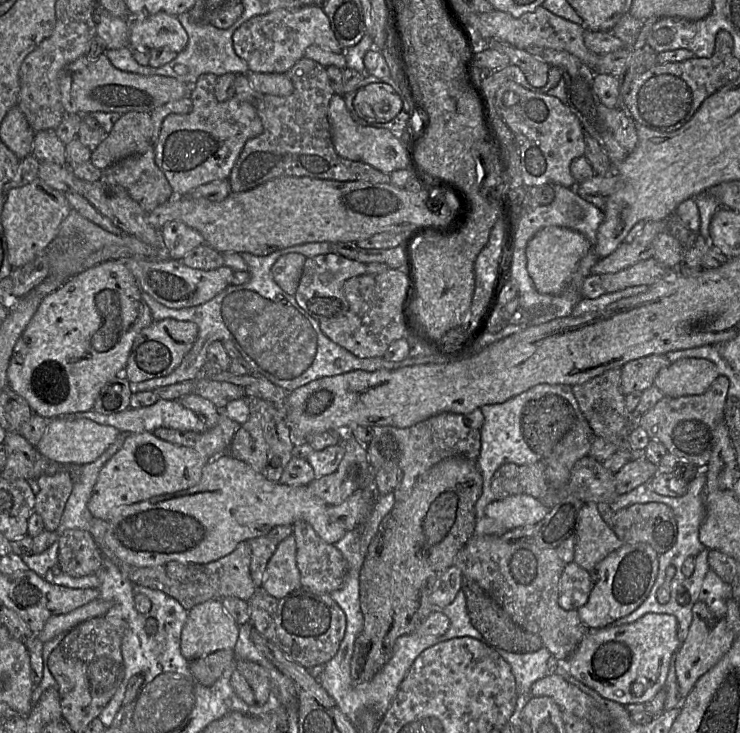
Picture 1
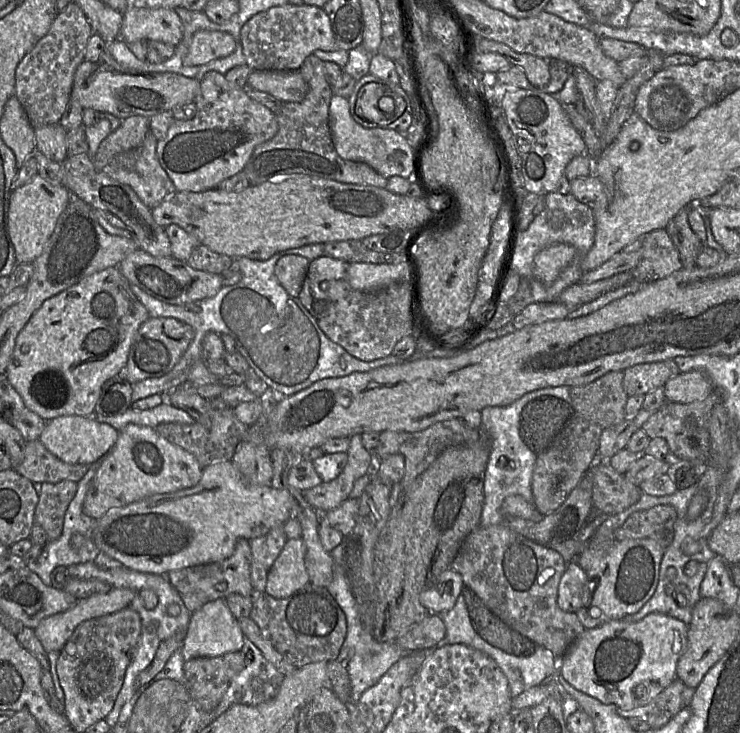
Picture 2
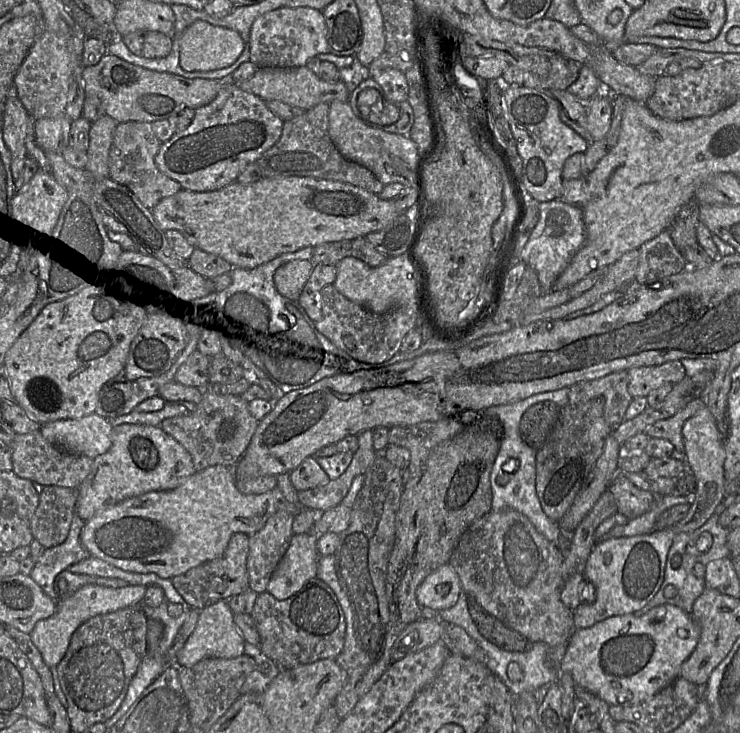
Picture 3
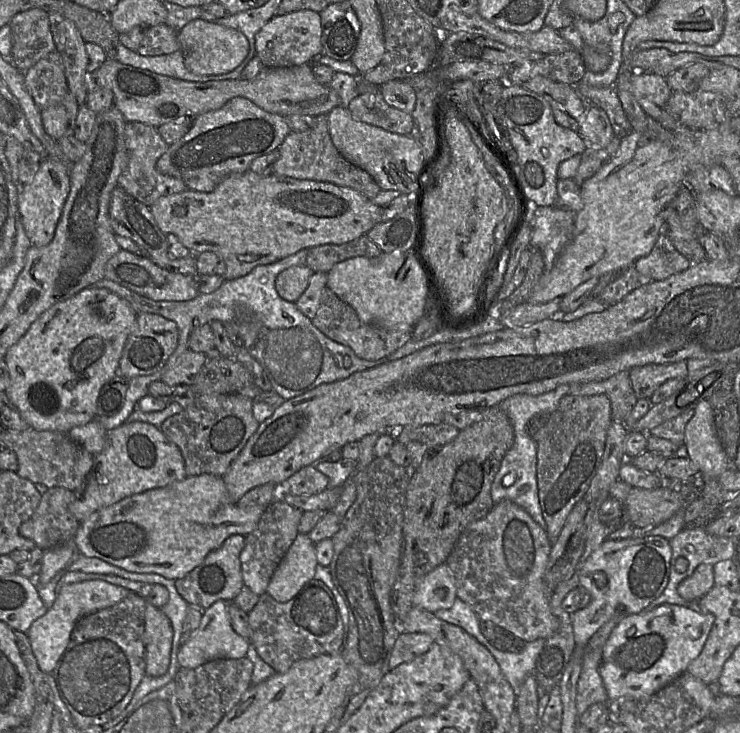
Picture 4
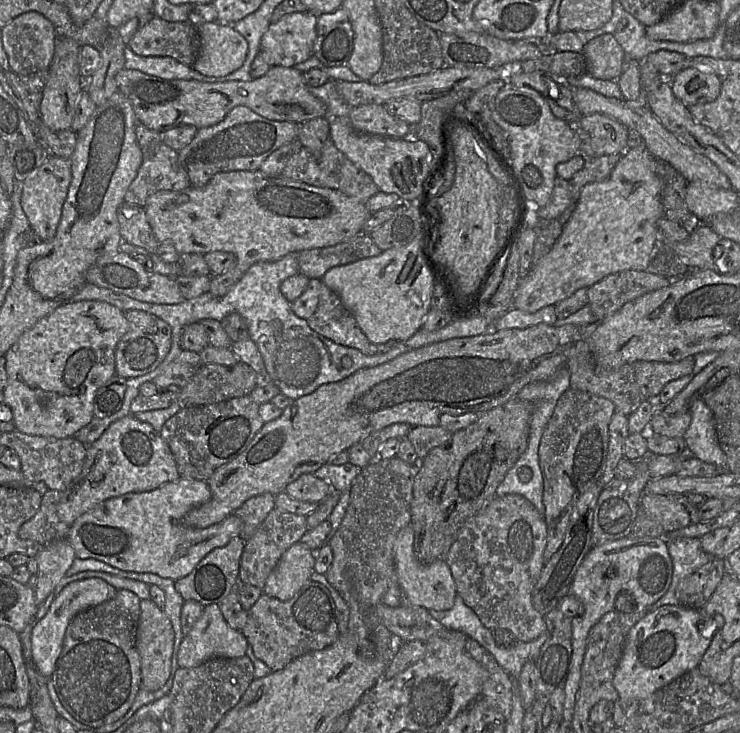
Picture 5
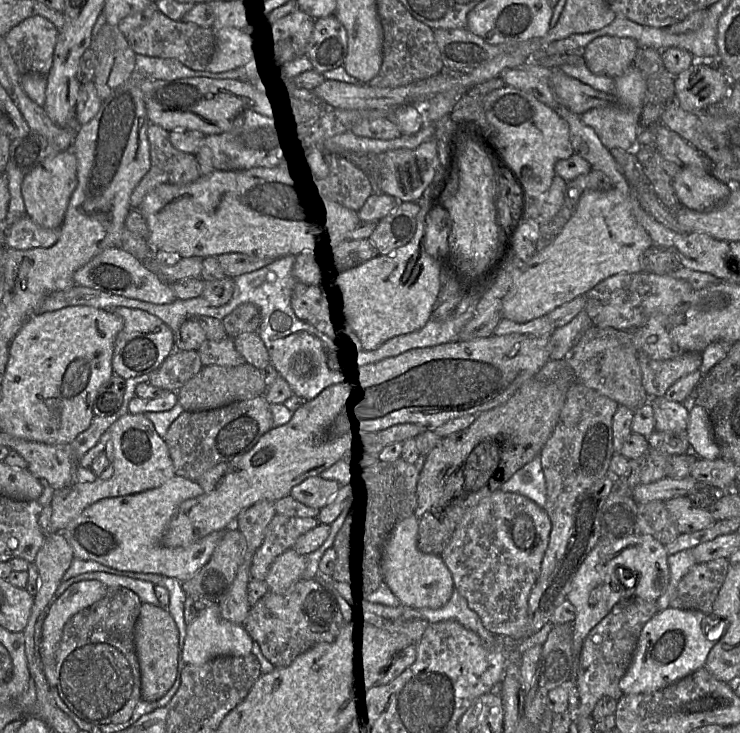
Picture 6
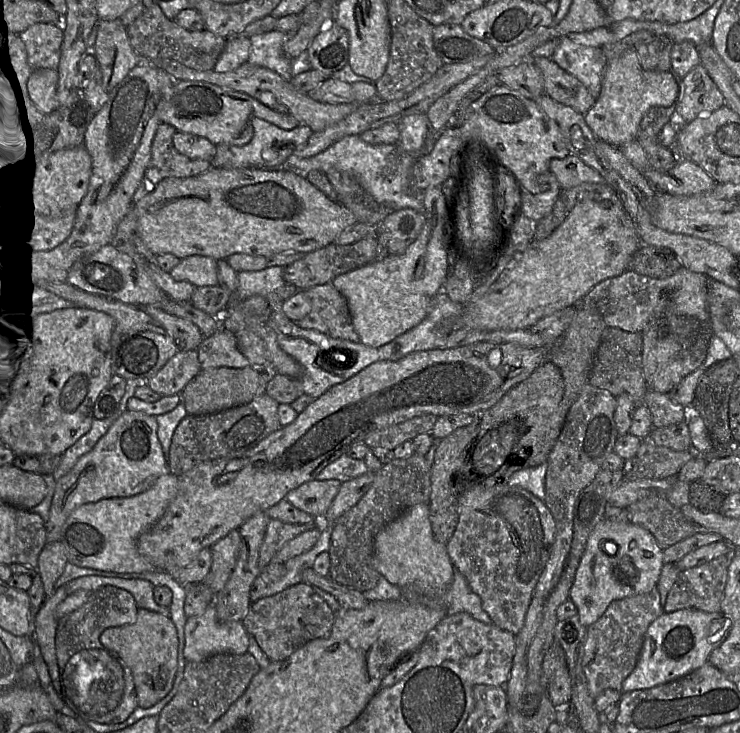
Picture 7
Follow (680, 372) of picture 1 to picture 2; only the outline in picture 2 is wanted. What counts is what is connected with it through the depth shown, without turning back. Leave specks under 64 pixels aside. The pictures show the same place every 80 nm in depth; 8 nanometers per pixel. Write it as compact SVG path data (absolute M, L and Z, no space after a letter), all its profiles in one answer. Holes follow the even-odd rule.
M690 371L669 379L663 389L666 401L691 403L706 398L714 387L704 372Z

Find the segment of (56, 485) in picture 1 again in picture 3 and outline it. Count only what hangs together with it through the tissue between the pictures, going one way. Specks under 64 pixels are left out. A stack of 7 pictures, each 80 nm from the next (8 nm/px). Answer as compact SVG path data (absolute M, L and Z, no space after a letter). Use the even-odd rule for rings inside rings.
M45 486L30 522L32 536L45 549L62 544L68 537L75 505L77 488Z

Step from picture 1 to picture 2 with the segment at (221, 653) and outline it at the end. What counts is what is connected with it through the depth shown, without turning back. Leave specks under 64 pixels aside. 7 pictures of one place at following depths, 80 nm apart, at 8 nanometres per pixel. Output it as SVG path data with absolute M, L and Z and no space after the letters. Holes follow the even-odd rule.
M229 652L216 657L198 657L184 663L189 694L200 711L209 713L220 703L233 678L253 660L253 653Z

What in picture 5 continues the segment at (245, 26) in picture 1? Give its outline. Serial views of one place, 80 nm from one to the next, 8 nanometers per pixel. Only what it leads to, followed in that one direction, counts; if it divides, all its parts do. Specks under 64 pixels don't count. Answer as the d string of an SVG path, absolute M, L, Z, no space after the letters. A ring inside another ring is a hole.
M306 11L283 16L269 25L260 41L264 61L273 66L294 67L313 55L318 15Z

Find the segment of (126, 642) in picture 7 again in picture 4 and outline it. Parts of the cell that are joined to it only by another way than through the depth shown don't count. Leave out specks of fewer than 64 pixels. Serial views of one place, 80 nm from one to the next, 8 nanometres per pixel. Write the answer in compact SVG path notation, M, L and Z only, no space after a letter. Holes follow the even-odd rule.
M146 602L143 642L146 651L145 674L150 677L164 675L170 664L173 629L169 618Z

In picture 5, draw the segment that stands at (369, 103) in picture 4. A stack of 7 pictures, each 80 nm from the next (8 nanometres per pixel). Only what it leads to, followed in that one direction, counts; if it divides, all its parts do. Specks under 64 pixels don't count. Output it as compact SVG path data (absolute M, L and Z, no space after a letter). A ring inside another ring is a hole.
M379 104L352 107L349 120L355 130L373 136L403 138L412 129L407 122L391 115L384 105Z

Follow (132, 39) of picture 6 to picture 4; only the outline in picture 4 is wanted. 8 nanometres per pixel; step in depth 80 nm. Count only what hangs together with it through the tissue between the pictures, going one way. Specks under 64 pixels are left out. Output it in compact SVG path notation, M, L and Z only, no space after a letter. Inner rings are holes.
M163 23L147 28L136 52L142 56L160 56L176 51L180 51L178 32Z

